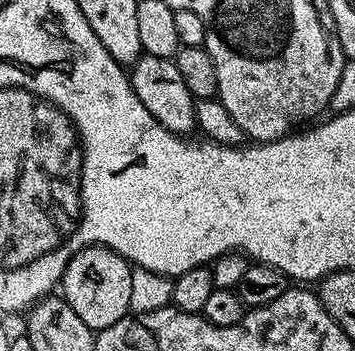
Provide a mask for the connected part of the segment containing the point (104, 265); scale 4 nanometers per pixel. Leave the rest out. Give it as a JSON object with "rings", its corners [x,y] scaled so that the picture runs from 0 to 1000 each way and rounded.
{"rings":[[[239,701],[192,752],[169,806],[172,846],[237,912],[237,923],[273,946],[327,923],[327,912],[369,892],[363,858],[372,835],[375,766],[355,744],[301,701]]]}

